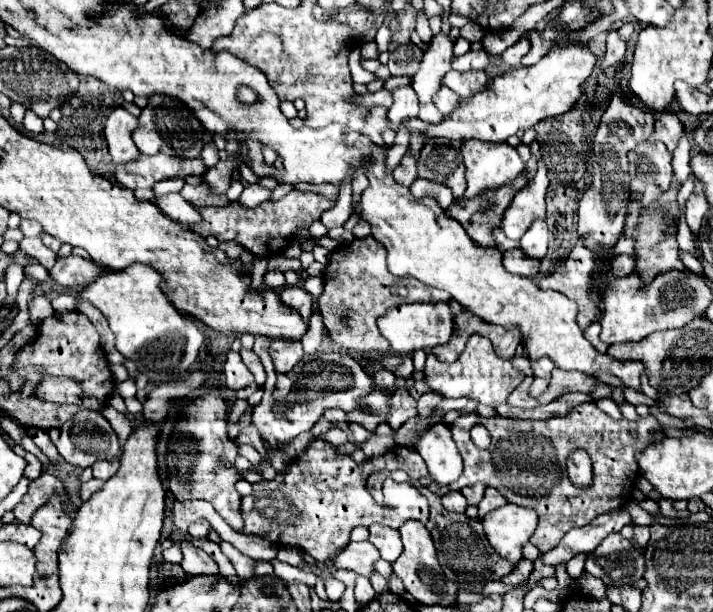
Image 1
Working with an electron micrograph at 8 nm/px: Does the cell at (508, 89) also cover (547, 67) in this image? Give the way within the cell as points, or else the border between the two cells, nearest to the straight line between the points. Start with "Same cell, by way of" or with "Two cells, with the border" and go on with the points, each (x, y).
Same cell, by way of (528, 95)

